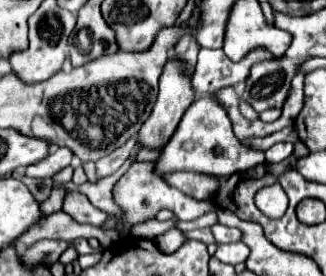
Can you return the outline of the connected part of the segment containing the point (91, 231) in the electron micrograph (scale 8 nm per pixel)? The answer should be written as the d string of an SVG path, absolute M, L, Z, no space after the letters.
M56 212L32 224L22 236L16 238L16 244L24 248L24 246L32 246L42 238L58 238L66 242L72 242L76 238L96 238L103 250L120 240L116 229L104 230L89 224L78 224L66 212Z

